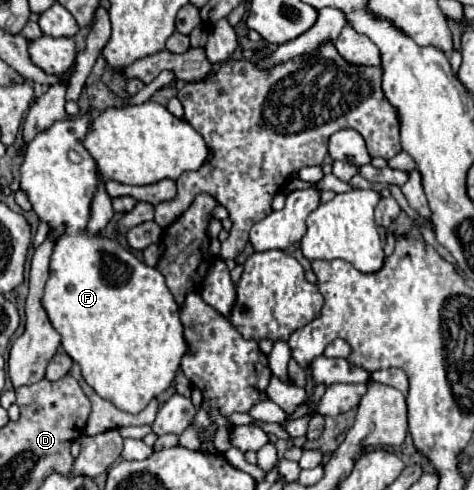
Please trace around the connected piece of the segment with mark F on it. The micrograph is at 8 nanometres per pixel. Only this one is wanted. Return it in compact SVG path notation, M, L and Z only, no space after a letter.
M88 115L54 121L52 127L40 131L26 147L24 163L20 169L20 187L28 193L32 209L38 213L40 221L46 221L50 229L66 225L64 235L56 241L50 279L44 289L42 305L50 317L50 323L62 337L64 351L82 369L84 381L102 397L112 401L118 409L126 413L140 413L152 397L164 393L176 373L180 371L180 361L188 351L184 339L184 327L180 323L180 309L166 287L166 279L156 267L148 267L136 259L130 251L122 249L118 241L100 235L88 235L86 223L90 215L90 201L98 187L96 161L82 145L88 133Z

